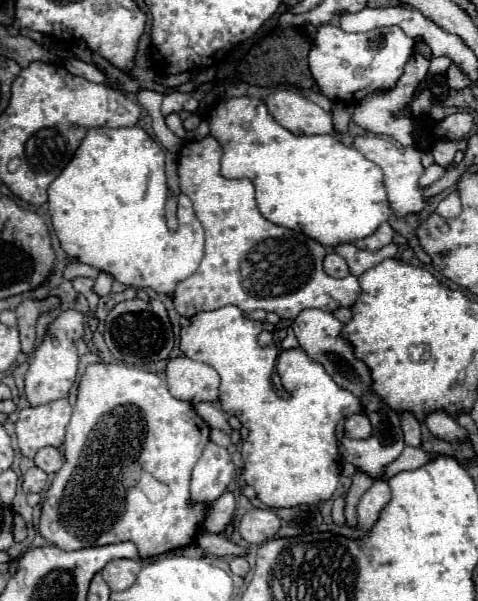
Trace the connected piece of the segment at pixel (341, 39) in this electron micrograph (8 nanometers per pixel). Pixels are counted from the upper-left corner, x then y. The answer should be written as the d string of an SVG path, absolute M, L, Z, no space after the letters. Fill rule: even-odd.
M324 24L318 28L314 46L308 54L310 74L314 76L318 88L330 100L358 102L366 94L376 90L392 88L402 76L404 64L412 56L414 40L408 38L398 26L378 28L376 32L366 34L348 34L338 26Z

